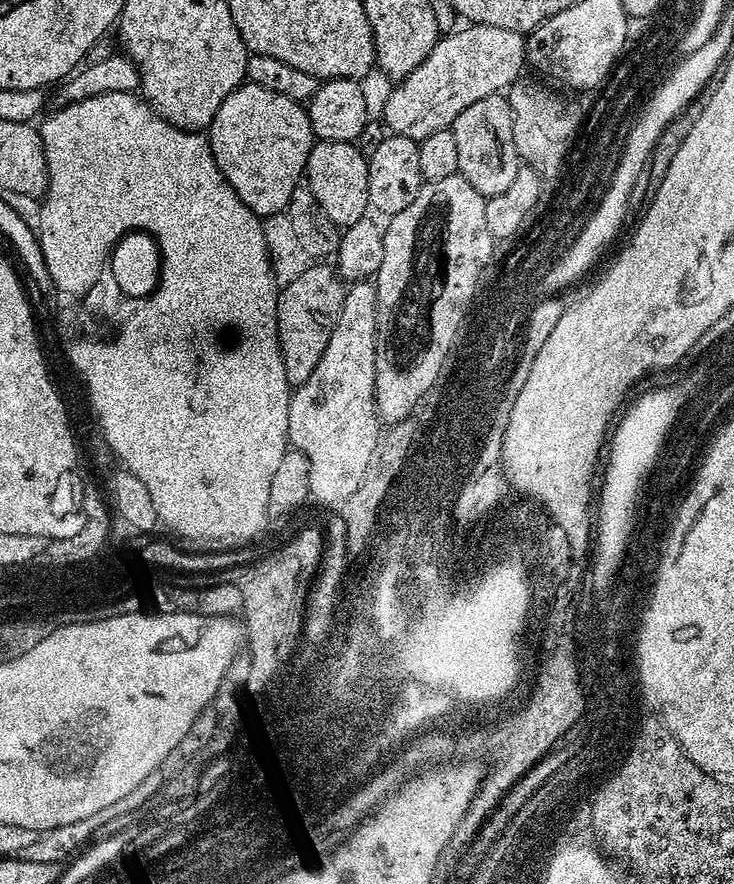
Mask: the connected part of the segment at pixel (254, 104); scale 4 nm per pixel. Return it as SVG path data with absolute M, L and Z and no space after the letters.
M245 82L226 94L226 102L218 106L206 135L218 170L256 216L281 215L287 209L290 194L305 179L314 143L308 109L301 101Z

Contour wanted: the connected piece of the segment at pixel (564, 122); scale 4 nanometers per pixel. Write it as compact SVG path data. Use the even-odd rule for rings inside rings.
M521 78L513 83L506 94L508 104L511 106L513 135L515 149L521 161L530 158L536 166L556 166L560 156L571 151L584 122L584 108L578 102L568 103L548 90L530 81Z

